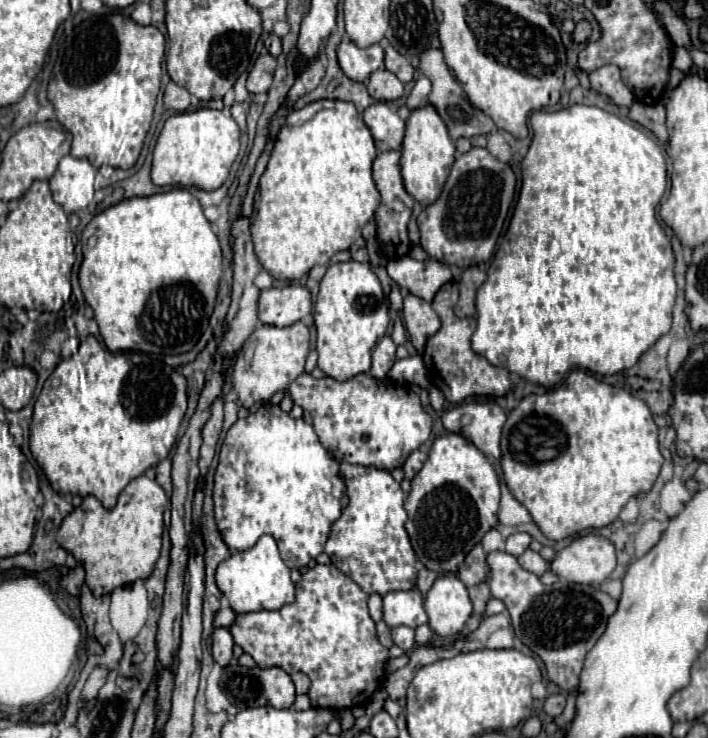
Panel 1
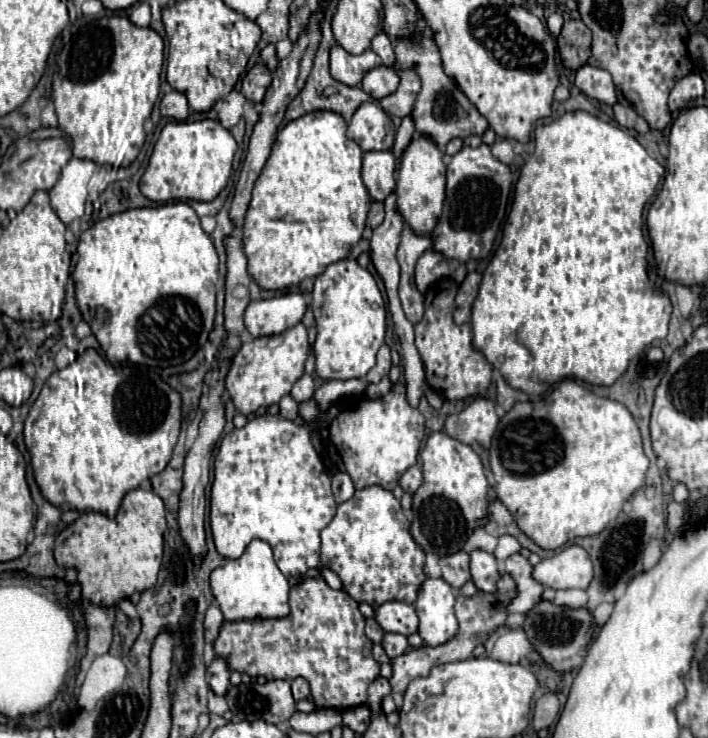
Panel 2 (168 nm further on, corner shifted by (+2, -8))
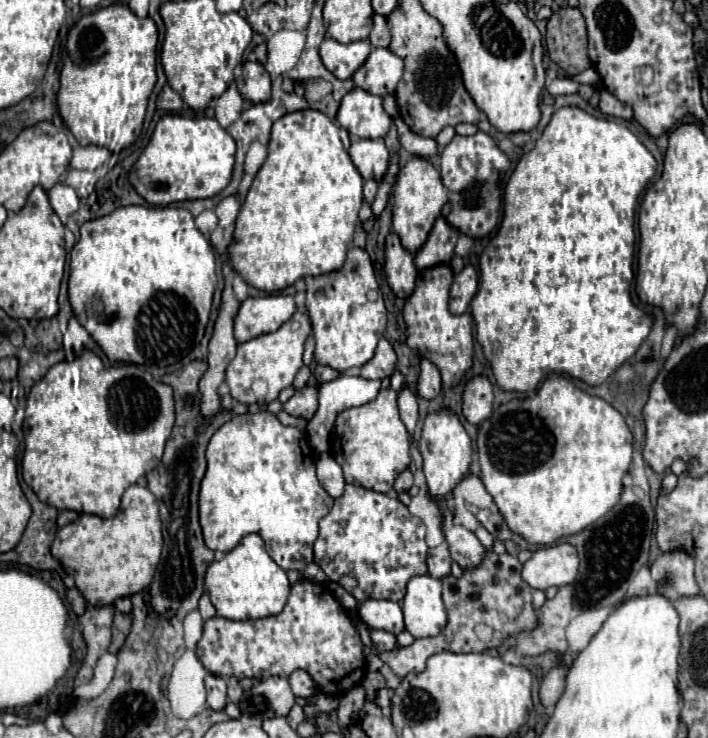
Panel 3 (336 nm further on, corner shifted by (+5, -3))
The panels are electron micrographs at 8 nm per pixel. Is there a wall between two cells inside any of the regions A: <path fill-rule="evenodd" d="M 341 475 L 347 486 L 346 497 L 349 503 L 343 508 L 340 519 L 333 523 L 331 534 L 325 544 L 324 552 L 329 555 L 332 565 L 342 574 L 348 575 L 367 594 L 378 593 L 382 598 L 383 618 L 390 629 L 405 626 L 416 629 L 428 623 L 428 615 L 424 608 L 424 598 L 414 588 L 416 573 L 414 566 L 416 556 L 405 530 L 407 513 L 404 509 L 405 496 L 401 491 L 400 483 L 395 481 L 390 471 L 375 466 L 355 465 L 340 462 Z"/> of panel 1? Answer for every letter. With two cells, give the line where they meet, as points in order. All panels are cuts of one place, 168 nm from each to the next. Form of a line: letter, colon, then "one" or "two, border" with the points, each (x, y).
A: two, border (414, 588), (389, 590), (383, 596)

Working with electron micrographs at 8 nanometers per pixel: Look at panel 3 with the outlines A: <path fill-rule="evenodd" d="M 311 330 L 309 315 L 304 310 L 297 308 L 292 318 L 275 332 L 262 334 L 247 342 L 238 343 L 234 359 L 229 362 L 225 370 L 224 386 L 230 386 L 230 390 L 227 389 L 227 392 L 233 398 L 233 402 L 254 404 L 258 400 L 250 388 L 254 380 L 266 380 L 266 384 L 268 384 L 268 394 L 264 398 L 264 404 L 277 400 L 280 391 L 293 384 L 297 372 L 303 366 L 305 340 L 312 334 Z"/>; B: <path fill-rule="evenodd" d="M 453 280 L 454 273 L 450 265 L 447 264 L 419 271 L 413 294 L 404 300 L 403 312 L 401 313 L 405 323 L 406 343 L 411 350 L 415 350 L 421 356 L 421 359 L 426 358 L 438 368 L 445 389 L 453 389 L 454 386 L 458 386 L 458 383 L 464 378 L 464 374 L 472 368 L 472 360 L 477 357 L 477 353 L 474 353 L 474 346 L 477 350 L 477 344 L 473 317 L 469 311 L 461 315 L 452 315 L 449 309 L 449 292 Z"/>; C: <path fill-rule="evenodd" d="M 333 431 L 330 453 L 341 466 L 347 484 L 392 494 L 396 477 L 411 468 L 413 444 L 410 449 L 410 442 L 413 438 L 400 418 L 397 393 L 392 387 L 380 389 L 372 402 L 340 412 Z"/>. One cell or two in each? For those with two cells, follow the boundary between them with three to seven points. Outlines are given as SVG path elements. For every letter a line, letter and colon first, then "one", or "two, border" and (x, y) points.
A: one
B: one
C: one

